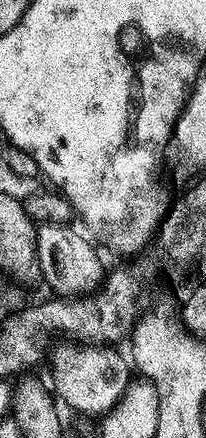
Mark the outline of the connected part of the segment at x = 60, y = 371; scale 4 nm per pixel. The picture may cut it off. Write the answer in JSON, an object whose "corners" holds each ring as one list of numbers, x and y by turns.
{"corners":[[83,346,80,352,63,352,55,360,53,392,75,412,102,417,112,411,127,395,133,380,133,368,128,357,111,346]]}

